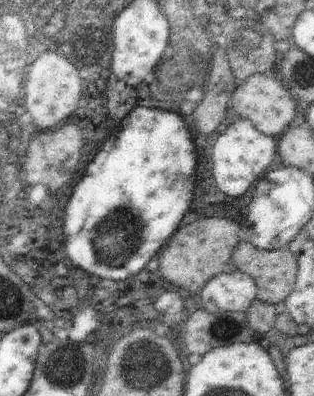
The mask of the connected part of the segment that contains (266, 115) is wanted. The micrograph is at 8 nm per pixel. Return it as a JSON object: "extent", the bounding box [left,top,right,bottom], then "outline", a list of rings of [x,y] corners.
{"extent":[228,74,297,139],"outline":[[[252,74],[246,81],[237,84],[228,107],[235,118],[248,118],[258,131],[278,139],[282,131],[296,117],[296,102],[297,100],[292,97],[291,91],[283,86],[278,75]]]}

